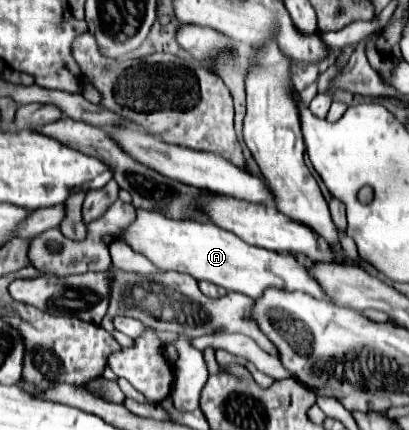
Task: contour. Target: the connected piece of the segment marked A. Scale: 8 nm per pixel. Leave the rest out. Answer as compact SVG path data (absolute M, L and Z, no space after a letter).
M136 211L136 221L120 237L130 241L132 247L146 255L160 271L196 275L198 281L206 279L226 291L238 291L252 299L260 299L270 287L302 291L316 299L326 299L324 289L314 279L310 269L302 267L292 255L248 245L234 233L220 229L214 223L178 223L178 219L166 219L164 215L154 215L150 211Z

